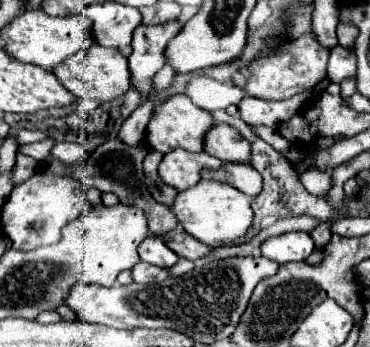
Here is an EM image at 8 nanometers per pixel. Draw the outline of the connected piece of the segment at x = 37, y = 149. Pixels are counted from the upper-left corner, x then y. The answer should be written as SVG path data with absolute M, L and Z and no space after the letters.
M48 138L48 140L42 140L42 142L34 142L34 144L22 144L22 146L18 146L18 152L42 162L42 158L46 158L50 154L52 146L54 146L54 140Z

